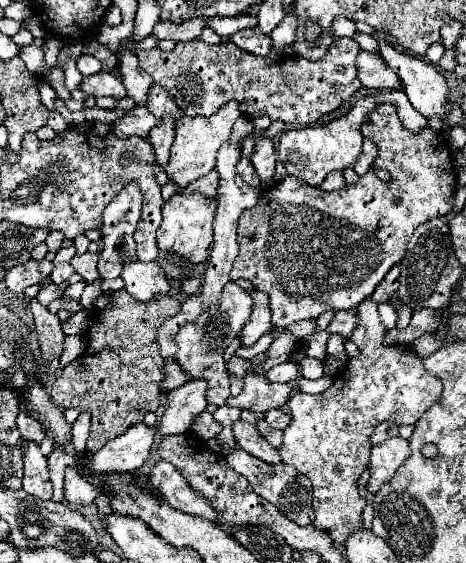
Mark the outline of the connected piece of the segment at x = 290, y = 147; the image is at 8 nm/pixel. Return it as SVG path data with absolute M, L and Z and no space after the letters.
M377 91L377 93L369 93L369 95L359 97L349 113L345 113L329 123L283 131L279 137L279 161L285 165L289 175L319 187L327 173L331 173L335 169L345 171L345 169L353 167L353 163L361 155L361 143L363 143L363 135L361 135L359 127L361 127L365 115L369 111L373 111L373 107L377 107L379 103L393 103L401 115L401 123L409 131L421 131L423 127L427 127L427 119L413 109L413 105L409 103L409 99L403 91Z

